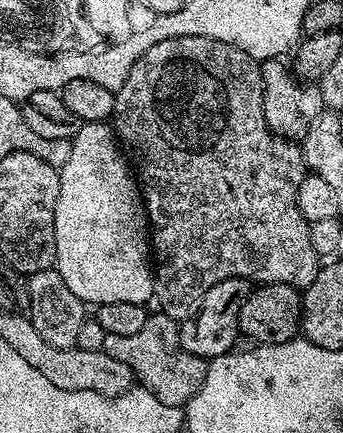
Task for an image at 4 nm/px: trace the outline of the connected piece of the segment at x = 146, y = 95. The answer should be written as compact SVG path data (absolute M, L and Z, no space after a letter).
M177 36L176 38L164 38L153 44L135 62L132 70L128 70L128 78L124 86L120 86L120 90L115 95L112 127L119 141L125 145L132 157L132 164L141 184L140 191L144 197L148 228L152 233L152 256L156 261L154 290L156 301L158 300L157 307L165 316L171 316L173 320L179 322L187 320L200 306L204 294L208 294L208 290L212 290L216 282L224 282L228 278L249 280L258 286L287 284L304 290L313 282L318 273L320 257L313 249L310 237L311 224L304 218L304 214L300 214L298 205L298 184L304 182L304 178L308 175L306 160L302 156L301 147L295 141L278 136L270 129L268 122L264 122L263 87L259 61L244 54L244 50L203 36Z

